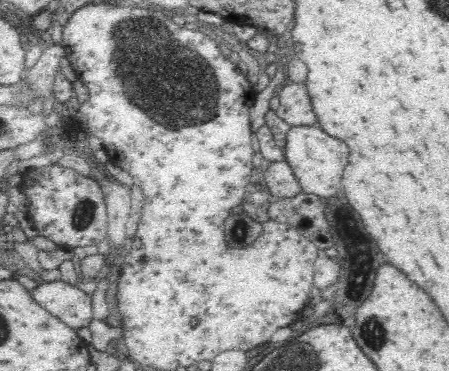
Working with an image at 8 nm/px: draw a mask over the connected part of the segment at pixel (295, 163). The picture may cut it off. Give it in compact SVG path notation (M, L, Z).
M294 126L287 133L286 145L282 150L283 159L292 167L300 186L304 193L308 193L310 198L330 198L334 196L340 188L342 188L342 176L344 176L344 168L348 164L348 144L344 144L342 140L328 136L326 131L322 132L319 126Z

